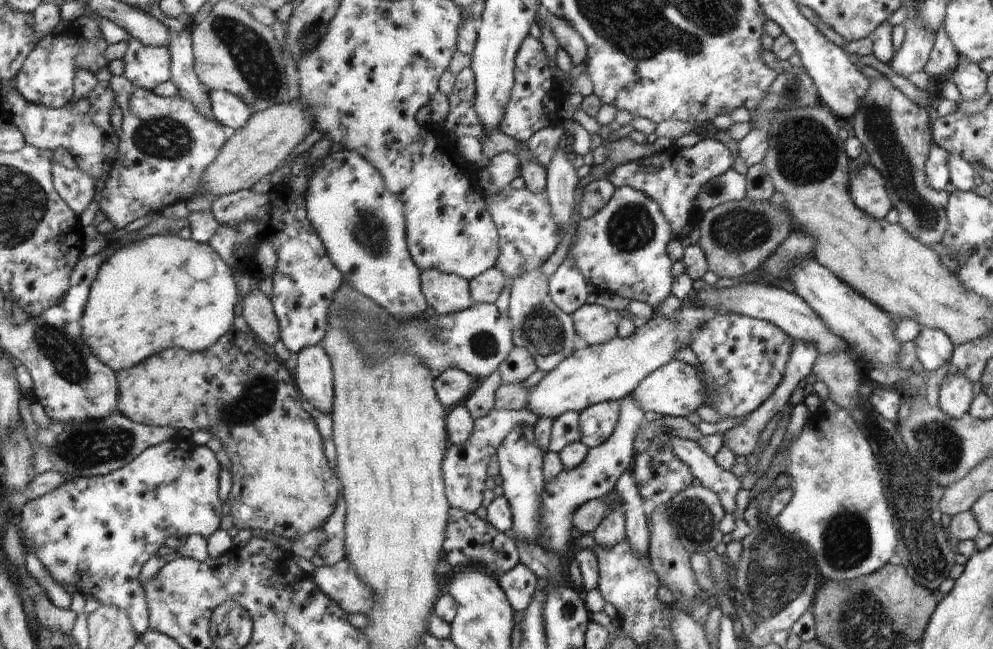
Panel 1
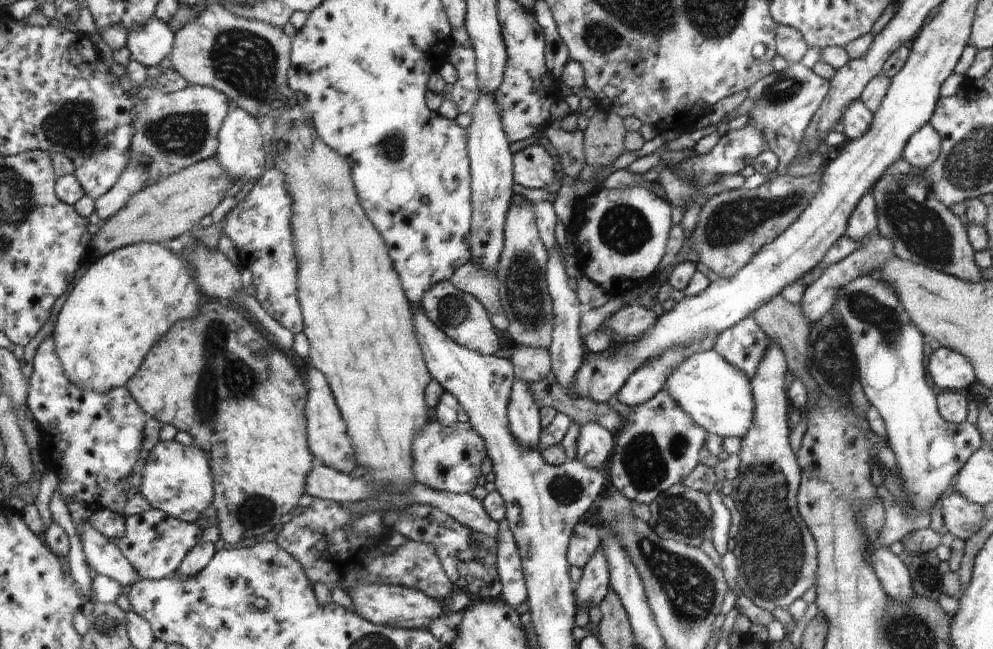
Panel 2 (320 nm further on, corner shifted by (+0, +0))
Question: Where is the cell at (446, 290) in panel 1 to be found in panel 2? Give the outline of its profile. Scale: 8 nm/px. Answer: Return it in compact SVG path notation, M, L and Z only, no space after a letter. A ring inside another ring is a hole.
M440 281L439 283L436 283L434 287L430 288L423 296L423 302L420 308L422 308L428 318L430 318L430 320L432 320L448 338L456 341L458 344L464 345L466 348L484 355L493 355L494 352L500 348L495 325L491 323L490 314L487 312L484 304L475 296L457 289L453 284L450 284L450 281Z

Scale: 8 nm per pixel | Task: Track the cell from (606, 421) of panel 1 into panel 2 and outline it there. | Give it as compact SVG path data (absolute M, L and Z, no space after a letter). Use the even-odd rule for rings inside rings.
M595 422L583 424L579 428L576 459L592 468L606 466L616 447L616 436L607 428Z

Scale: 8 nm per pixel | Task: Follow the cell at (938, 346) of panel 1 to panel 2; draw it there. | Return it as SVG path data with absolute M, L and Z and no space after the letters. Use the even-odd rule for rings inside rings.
M940 347L928 359L928 372L937 388L945 390L964 390L974 384L974 366L955 350Z

